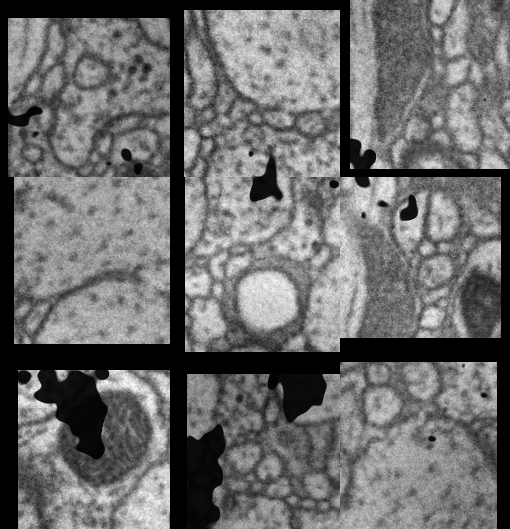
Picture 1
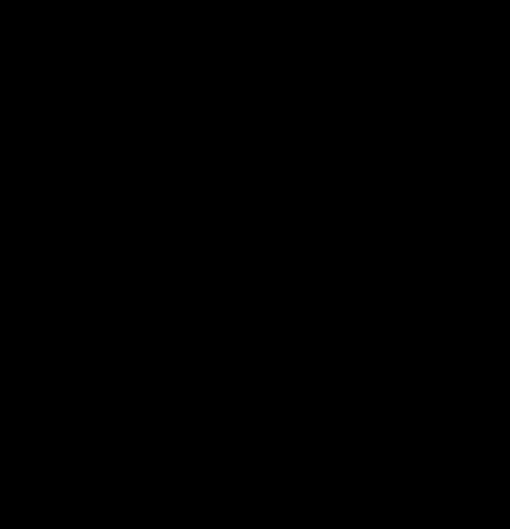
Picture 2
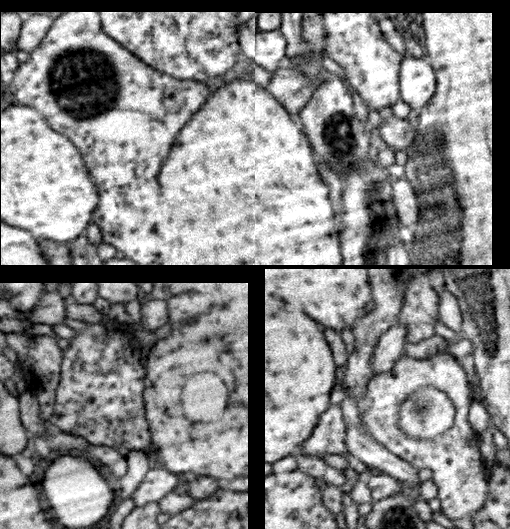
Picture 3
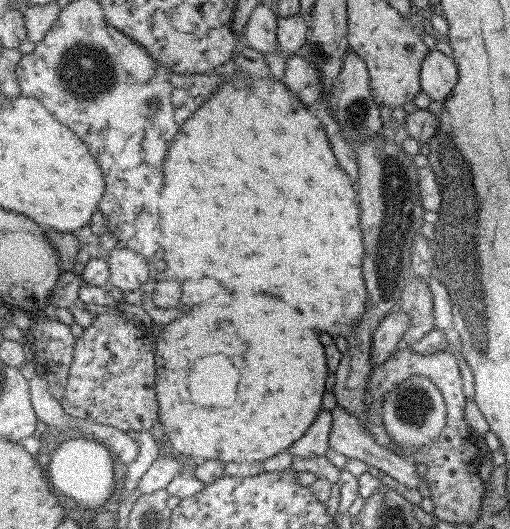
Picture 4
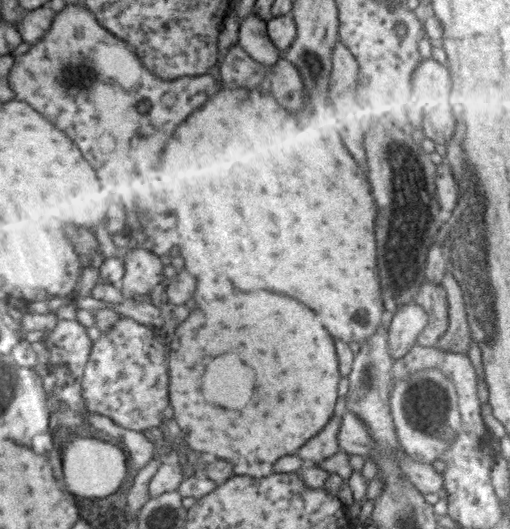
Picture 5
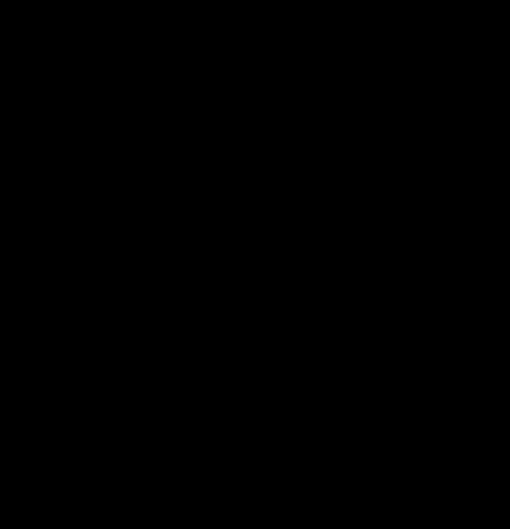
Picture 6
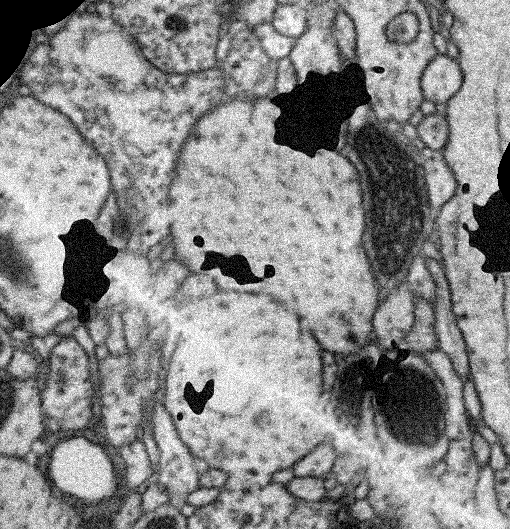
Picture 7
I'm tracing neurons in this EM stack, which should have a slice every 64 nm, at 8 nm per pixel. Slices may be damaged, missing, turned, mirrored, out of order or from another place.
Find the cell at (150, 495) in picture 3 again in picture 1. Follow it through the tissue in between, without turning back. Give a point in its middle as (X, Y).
(198, 282)

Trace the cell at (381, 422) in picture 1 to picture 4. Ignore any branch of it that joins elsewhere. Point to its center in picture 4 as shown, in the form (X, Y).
(292, 32)

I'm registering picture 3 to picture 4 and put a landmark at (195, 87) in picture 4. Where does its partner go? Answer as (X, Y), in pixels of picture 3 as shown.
(195, 99)

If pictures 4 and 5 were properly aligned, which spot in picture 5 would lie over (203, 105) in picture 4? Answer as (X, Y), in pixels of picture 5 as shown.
(192, 107)

